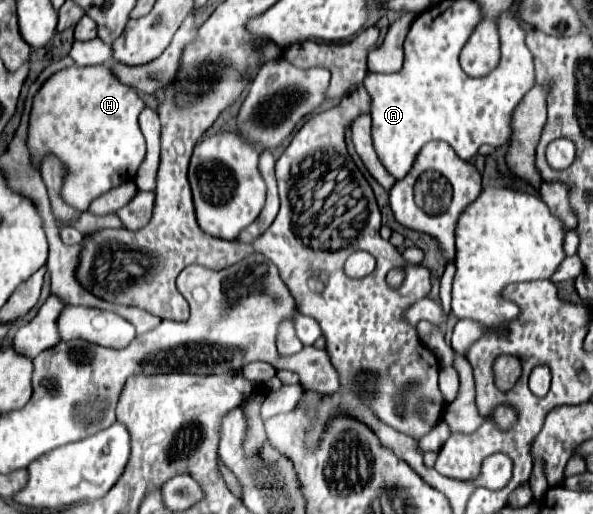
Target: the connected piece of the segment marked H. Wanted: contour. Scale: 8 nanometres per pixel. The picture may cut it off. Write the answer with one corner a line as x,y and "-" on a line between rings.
73,65
73,67
61,69
61,71
57,71
55,75
51,75
51,77
43,83
43,87
35,93
35,97
33,97
33,107
31,107
29,127
27,127
27,149
29,149
29,153
31,153
31,161
33,161
35,165
39,165
47,155
57,157
57,159
67,167
65,185
63,185
63,191
61,191
65,203
67,203
67,205
73,205
73,207
79,209
79,211
87,211
89,203
91,203
95,197
103,195
103,193
109,191
111,187
117,187
117,185
121,185
121,183
125,183
125,181
131,181
133,175
135,175
135,171
137,171
137,167
139,167
139,163
143,161
143,155
145,155
145,139
143,139
143,133
141,133
141,129
139,129
139,123
137,123
137,117
139,117
139,113
141,113
143,109
145,109
145,103
141,101
141,97
137,95
137,91
131,89
129,85
121,83
121,81
117,79
117,75
111,71
109,65
93,65
93,67
77,67
77,65

